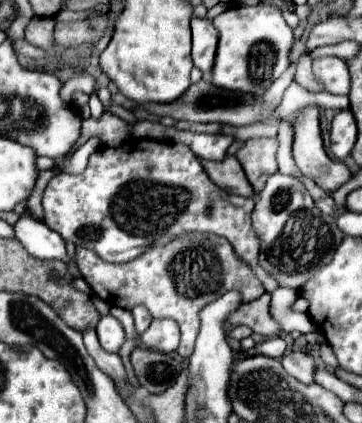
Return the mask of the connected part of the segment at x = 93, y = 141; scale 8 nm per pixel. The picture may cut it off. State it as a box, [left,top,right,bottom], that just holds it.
[54,138,100,174]

